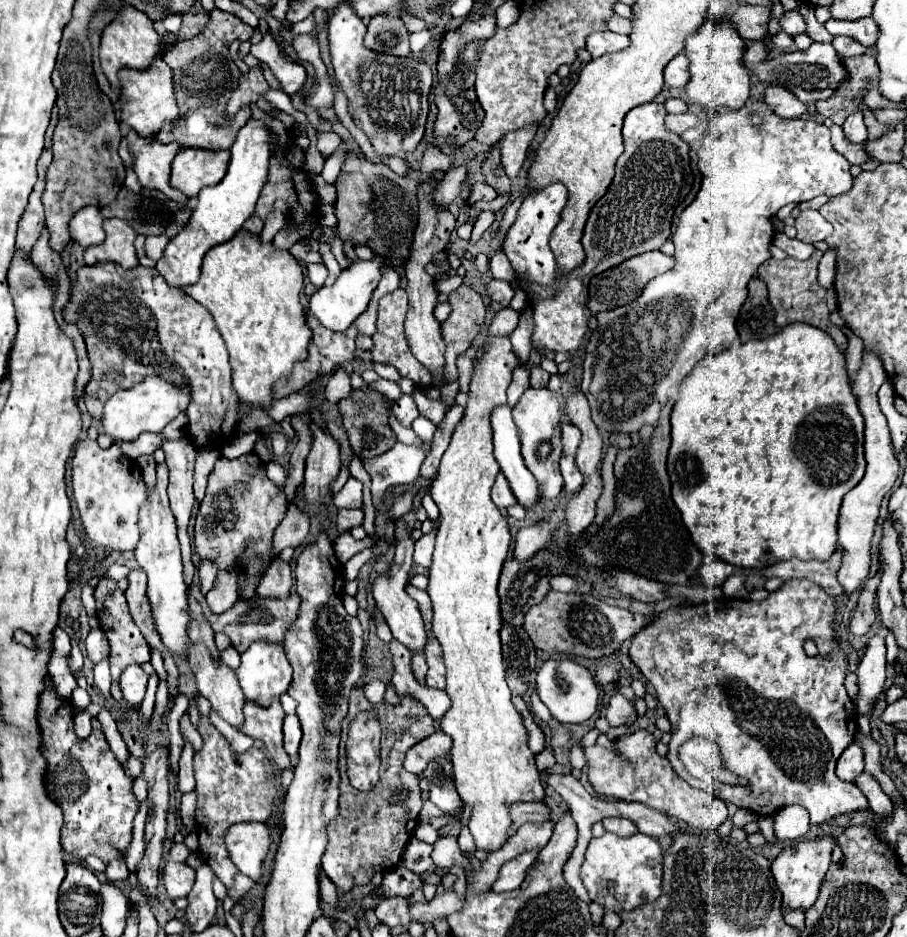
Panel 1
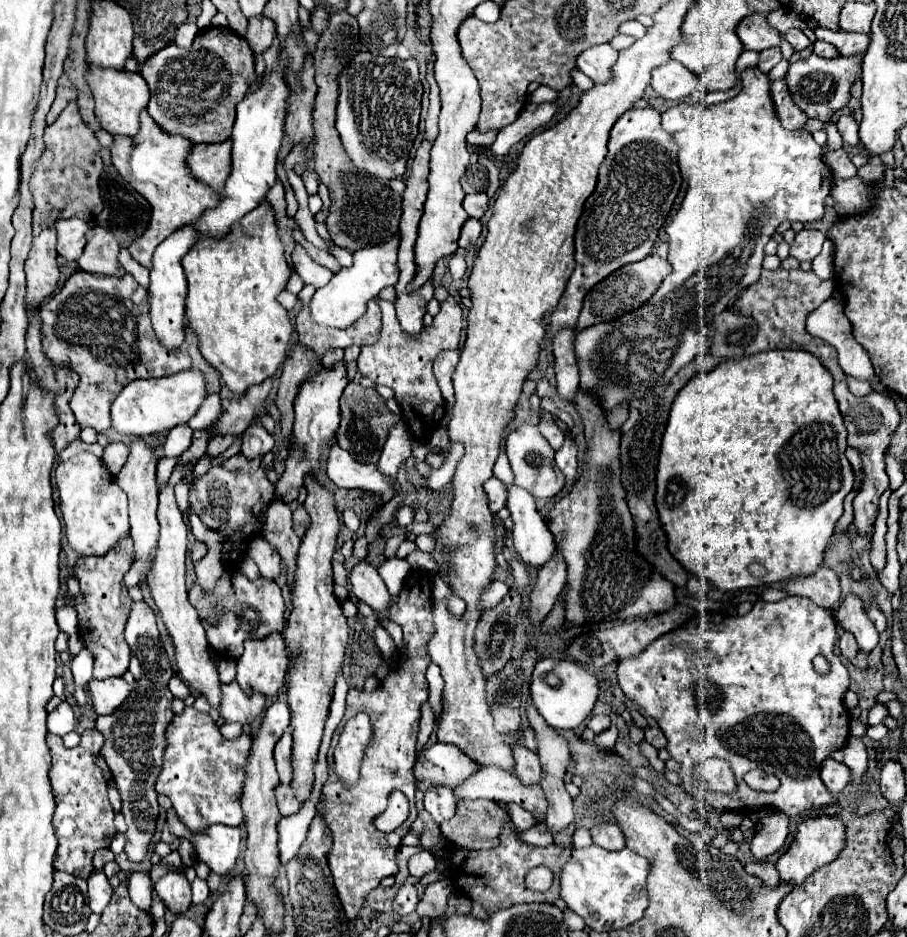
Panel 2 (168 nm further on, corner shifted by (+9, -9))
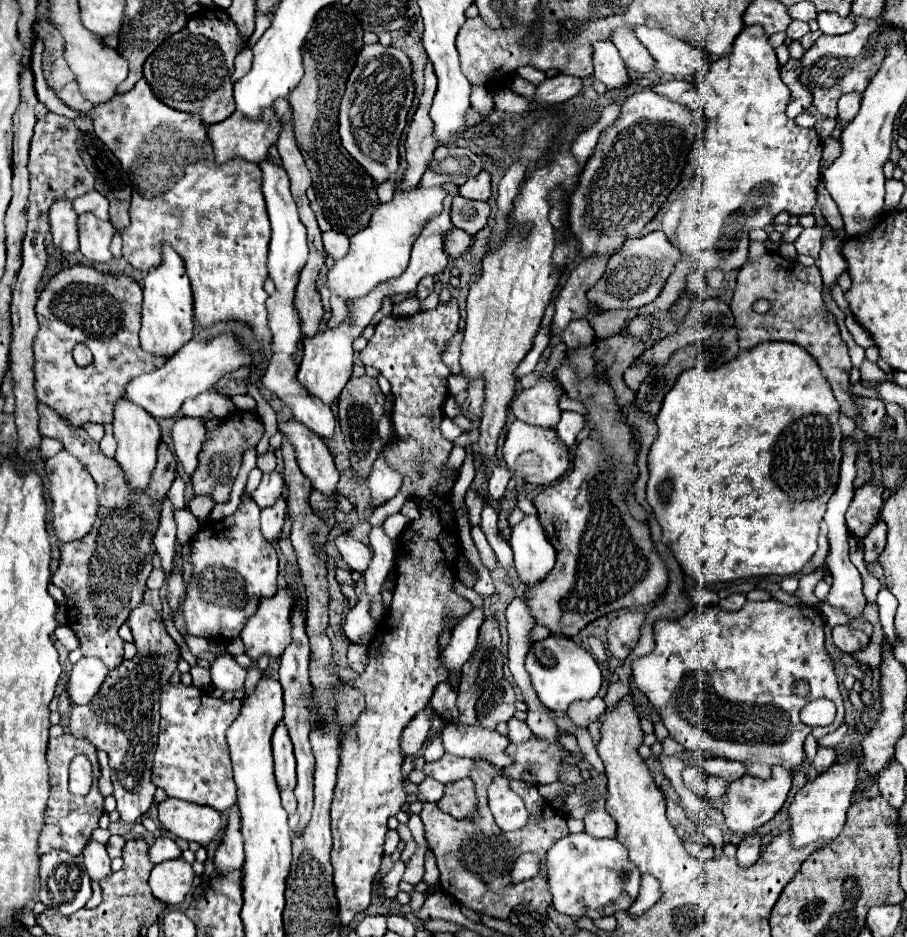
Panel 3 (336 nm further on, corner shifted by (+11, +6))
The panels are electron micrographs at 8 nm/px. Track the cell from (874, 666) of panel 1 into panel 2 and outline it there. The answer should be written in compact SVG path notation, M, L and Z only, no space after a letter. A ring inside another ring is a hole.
M849 595L839 611L835 613L835 619L841 623L841 627L849 633L855 635L857 639L857 645L859 645L859 651L863 653L871 653L877 643L879 643L879 633L875 631L873 623L869 621L865 609L863 609L863 601L855 595Z

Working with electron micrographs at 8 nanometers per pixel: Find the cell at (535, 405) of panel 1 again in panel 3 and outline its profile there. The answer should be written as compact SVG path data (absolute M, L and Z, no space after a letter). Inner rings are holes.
M515 420L507 430L507 438L505 438L505 446L503 446L503 458L505 458L505 462L513 474L517 472L527 482L537 484L537 486L547 486L547 484L559 480L565 474L565 470L569 468L569 448L557 436L557 432L551 428L529 426L521 420Z

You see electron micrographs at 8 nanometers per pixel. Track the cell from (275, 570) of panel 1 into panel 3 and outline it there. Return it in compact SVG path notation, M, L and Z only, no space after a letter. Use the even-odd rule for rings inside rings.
M281 496L273 506L261 510L261 534L267 540L273 540L285 522L285 496Z

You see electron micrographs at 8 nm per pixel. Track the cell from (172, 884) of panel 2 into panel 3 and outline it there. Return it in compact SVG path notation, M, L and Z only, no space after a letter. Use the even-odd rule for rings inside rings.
M175 858L155 864L149 876L149 886L155 898L167 904L181 904L185 896L193 890L193 878L195 872L191 864L183 858Z

